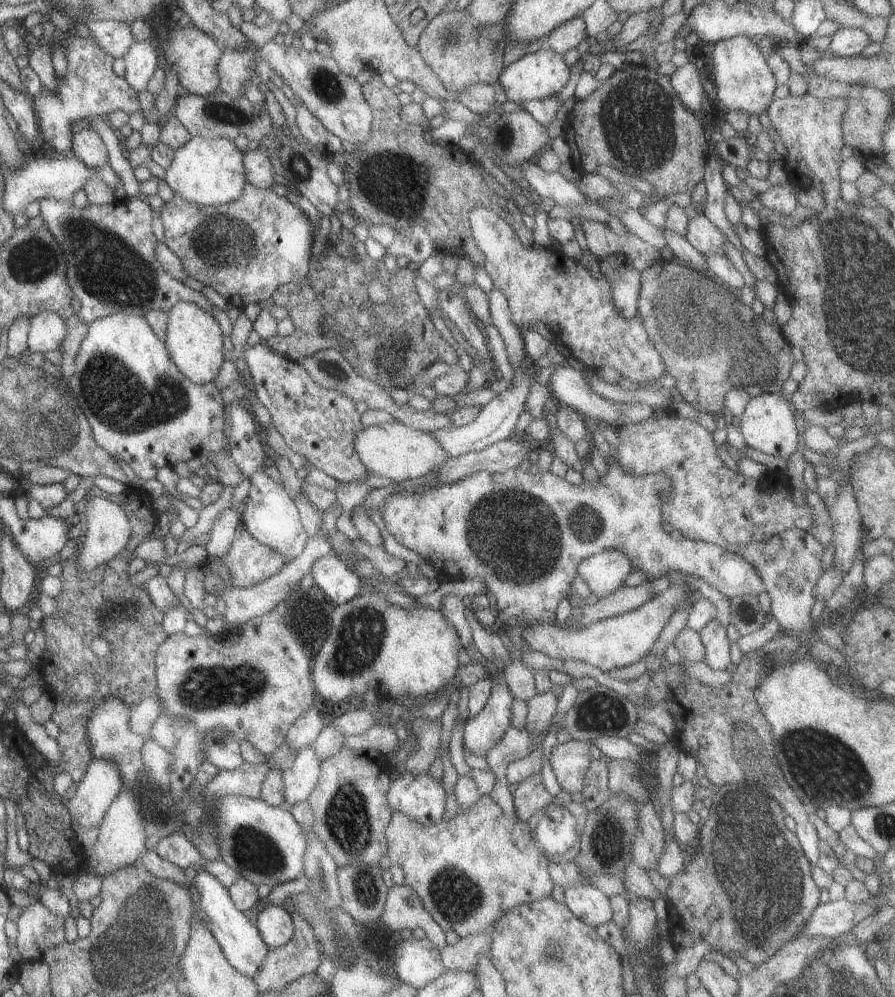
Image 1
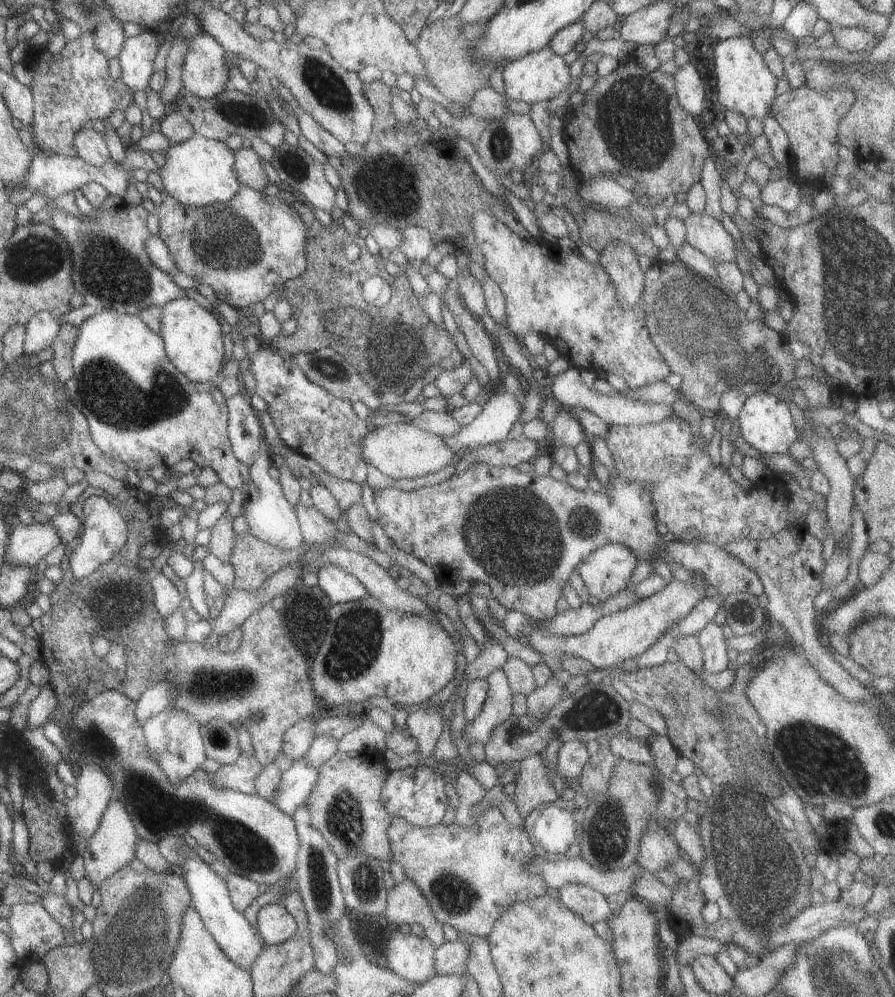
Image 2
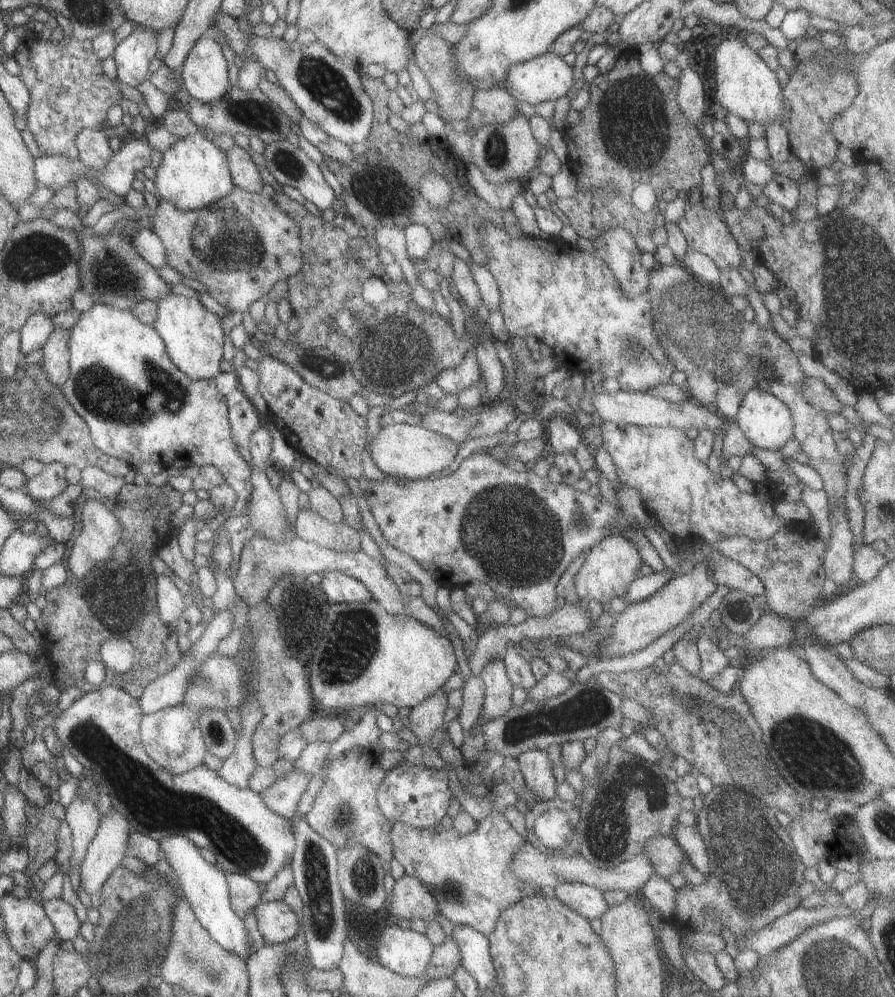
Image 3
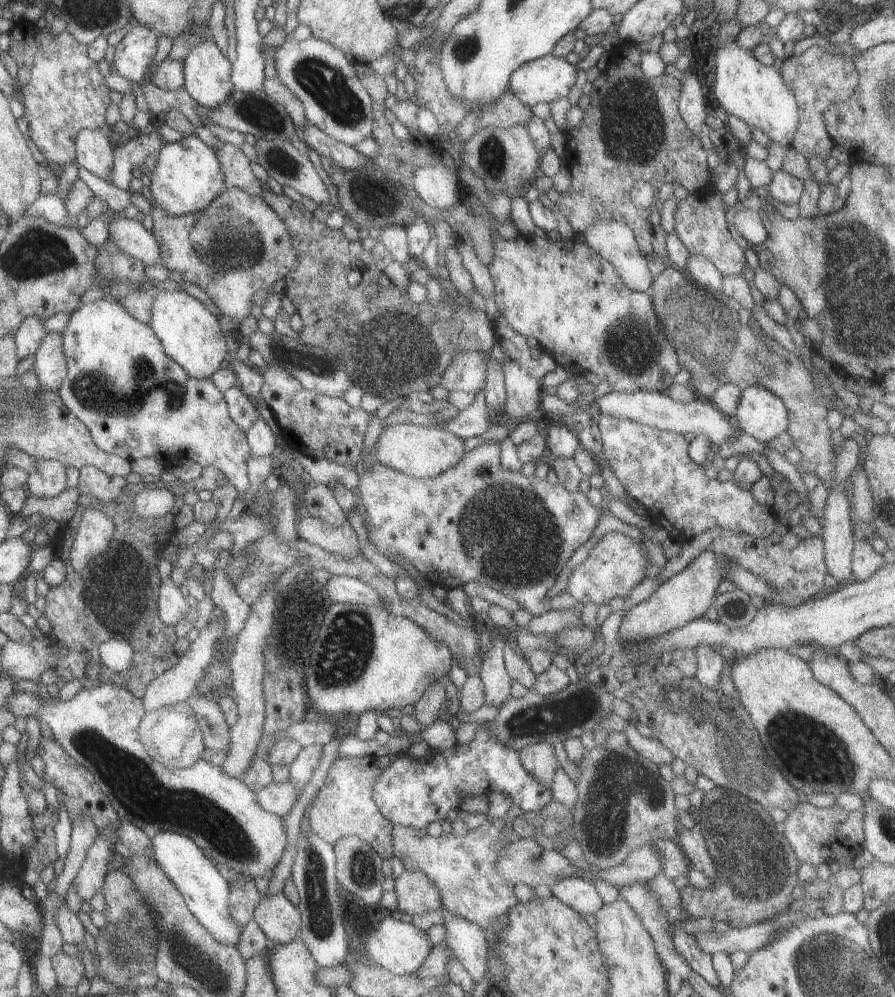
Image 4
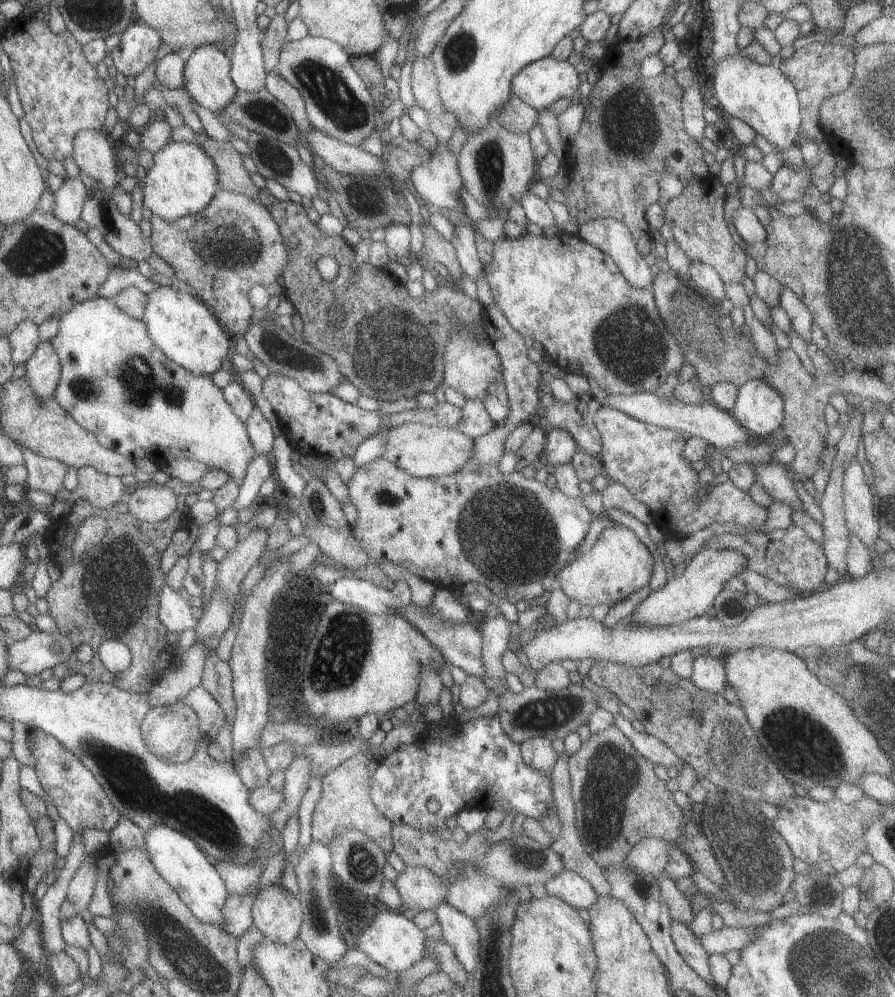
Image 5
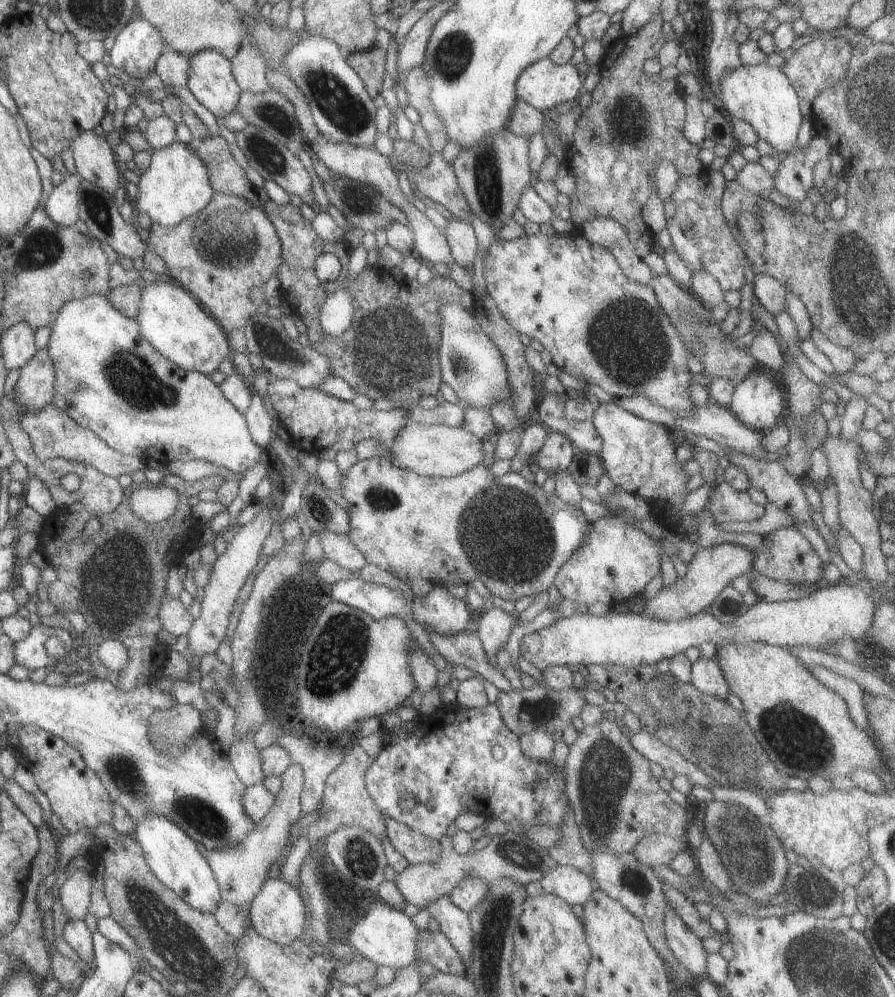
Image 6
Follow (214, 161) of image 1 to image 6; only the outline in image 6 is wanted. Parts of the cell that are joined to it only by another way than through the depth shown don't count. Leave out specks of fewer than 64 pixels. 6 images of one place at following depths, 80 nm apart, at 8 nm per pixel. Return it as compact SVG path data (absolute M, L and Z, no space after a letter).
M175 140L169 146L151 150L149 164L138 177L137 200L132 202L133 207L161 227L173 226L199 212L214 193L205 163L185 143Z

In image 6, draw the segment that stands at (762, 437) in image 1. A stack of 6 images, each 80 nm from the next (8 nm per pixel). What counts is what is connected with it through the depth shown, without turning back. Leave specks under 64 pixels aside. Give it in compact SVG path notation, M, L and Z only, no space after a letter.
M766 370L751 371L734 387L727 408L745 425L760 433L781 423L783 390L769 380Z

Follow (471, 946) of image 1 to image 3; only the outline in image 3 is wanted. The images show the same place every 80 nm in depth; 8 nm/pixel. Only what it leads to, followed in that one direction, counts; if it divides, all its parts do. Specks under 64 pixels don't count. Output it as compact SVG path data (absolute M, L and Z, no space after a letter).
M446 937L441 944L433 947L424 974L427 980L450 977L459 965L461 965L459 949L451 938Z

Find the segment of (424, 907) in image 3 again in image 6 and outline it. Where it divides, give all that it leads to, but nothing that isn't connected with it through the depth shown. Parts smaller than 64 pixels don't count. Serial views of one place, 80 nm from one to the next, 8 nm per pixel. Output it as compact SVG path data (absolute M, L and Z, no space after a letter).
M505 831L504 834L496 834L489 843L480 850L469 850L463 854L457 854L451 846L450 836L443 835L440 840L439 858L434 863L417 863L415 866L407 865L395 876L394 885L402 894L407 903L413 904L415 908L423 909L430 902L437 900L441 895L448 892L466 876L482 878L487 884L494 879L509 879L521 886L526 886L528 882L538 881L549 869L554 867L554 860L549 856L548 849L539 847L525 834L512 833Z

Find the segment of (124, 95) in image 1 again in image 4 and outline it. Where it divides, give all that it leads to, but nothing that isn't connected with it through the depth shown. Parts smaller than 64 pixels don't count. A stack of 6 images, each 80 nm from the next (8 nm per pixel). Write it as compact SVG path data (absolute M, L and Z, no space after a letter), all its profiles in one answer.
M22 16L14 19L9 30L10 43L6 52L17 66L14 78L19 92L19 99L24 104L22 116L25 116L29 127L29 138L38 148L45 160L57 165L74 162L74 138L81 129L99 129L104 125L105 108L109 100L110 88L105 84L105 78L99 73L97 63L86 53L87 45L78 43L67 31L54 36L50 32L43 34L41 29Z

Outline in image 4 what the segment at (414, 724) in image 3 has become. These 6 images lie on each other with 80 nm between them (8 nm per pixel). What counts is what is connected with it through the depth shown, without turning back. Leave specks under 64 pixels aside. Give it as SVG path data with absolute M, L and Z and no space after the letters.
M437 681L428 687L415 704L412 704L413 718L420 724L420 731L443 717L441 707L446 702L445 698L444 683Z

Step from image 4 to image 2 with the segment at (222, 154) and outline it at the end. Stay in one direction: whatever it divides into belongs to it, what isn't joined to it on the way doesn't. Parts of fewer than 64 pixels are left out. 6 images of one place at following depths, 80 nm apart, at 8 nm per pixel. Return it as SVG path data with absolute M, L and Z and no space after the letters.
M253 149L234 150L234 171L240 185L263 191L270 184L261 168L261 158Z

